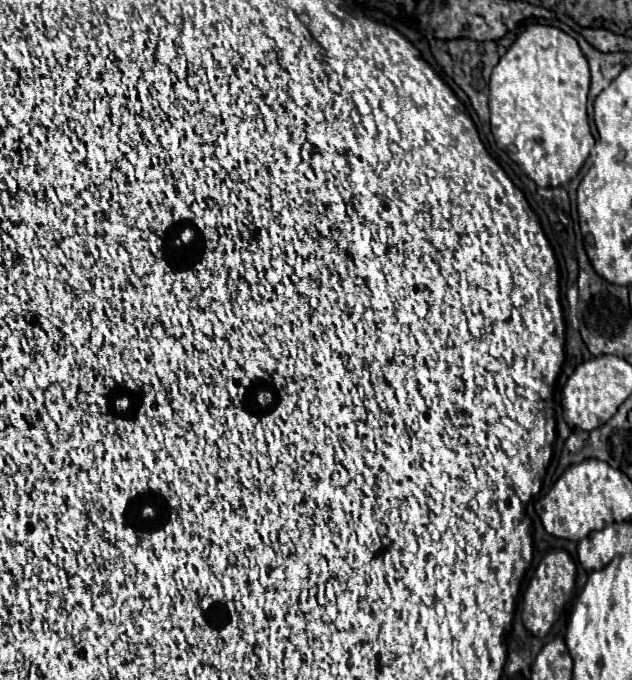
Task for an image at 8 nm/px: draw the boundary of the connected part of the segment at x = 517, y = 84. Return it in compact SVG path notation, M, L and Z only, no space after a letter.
M529 25L495 65L489 81L490 126L495 143L537 186L567 184L591 155L587 93L587 59L579 43L555 27Z

